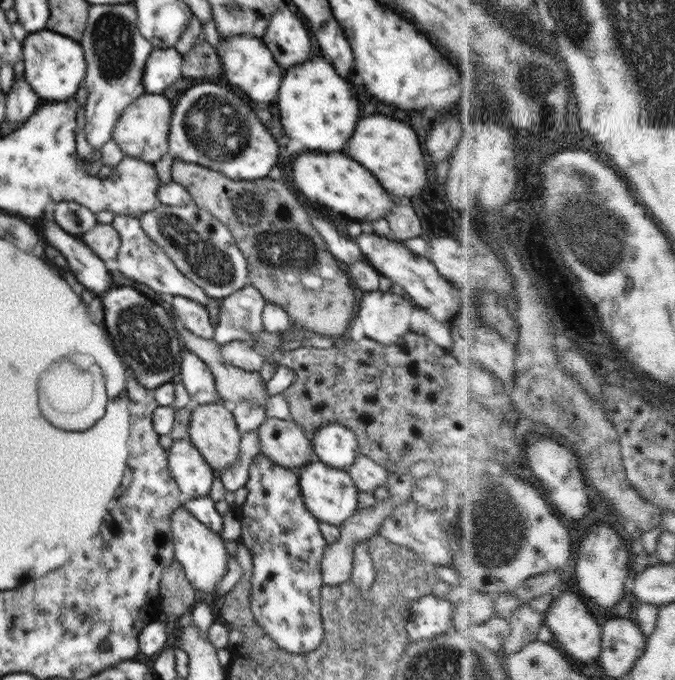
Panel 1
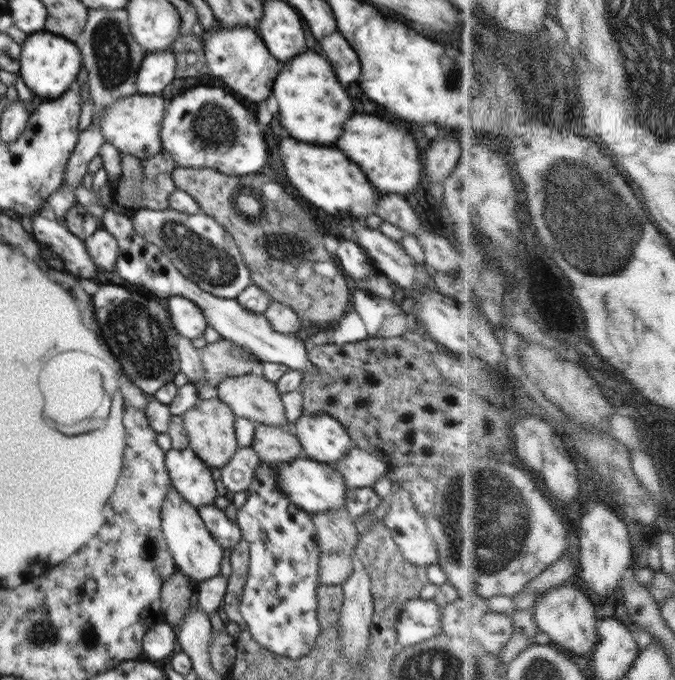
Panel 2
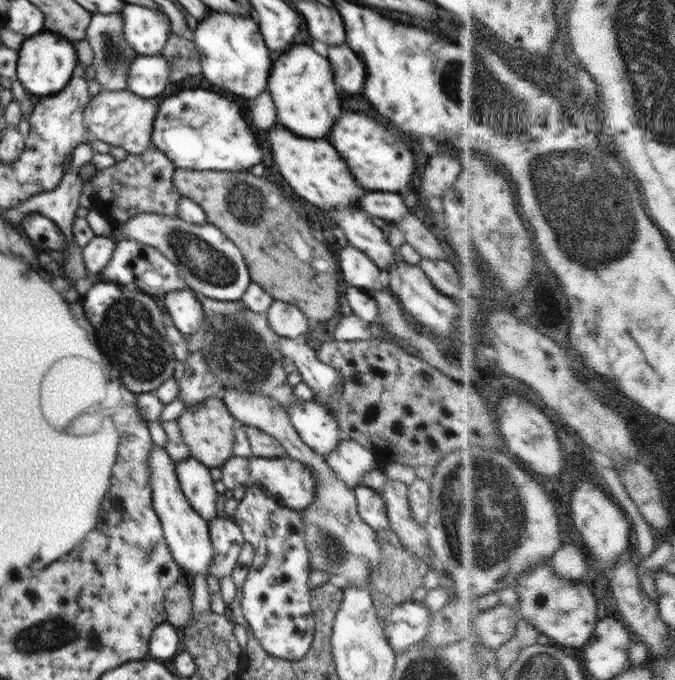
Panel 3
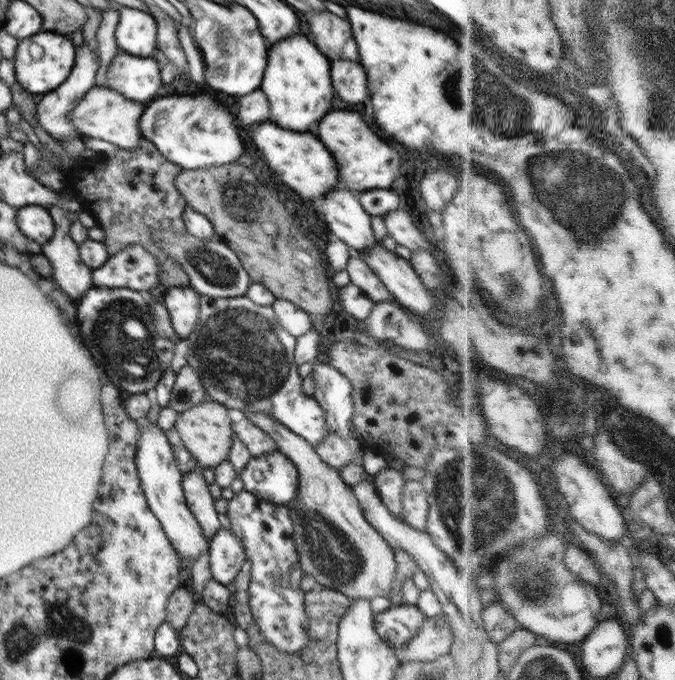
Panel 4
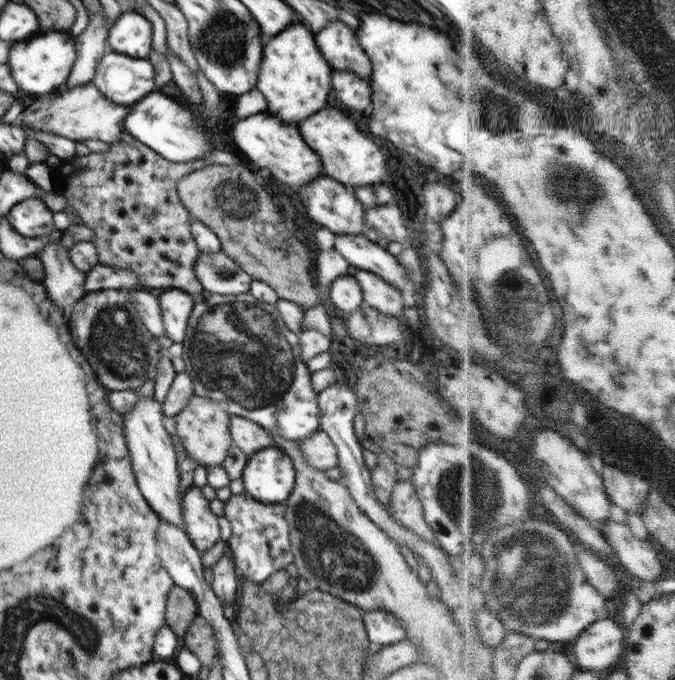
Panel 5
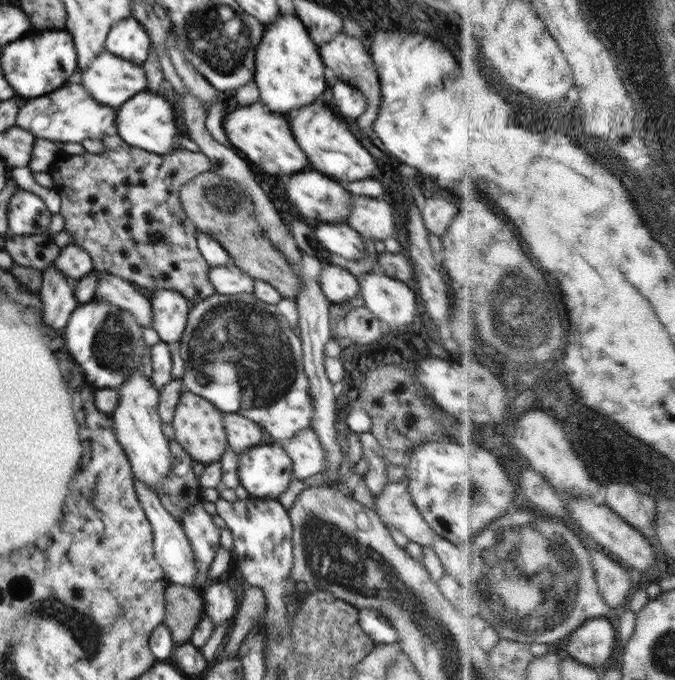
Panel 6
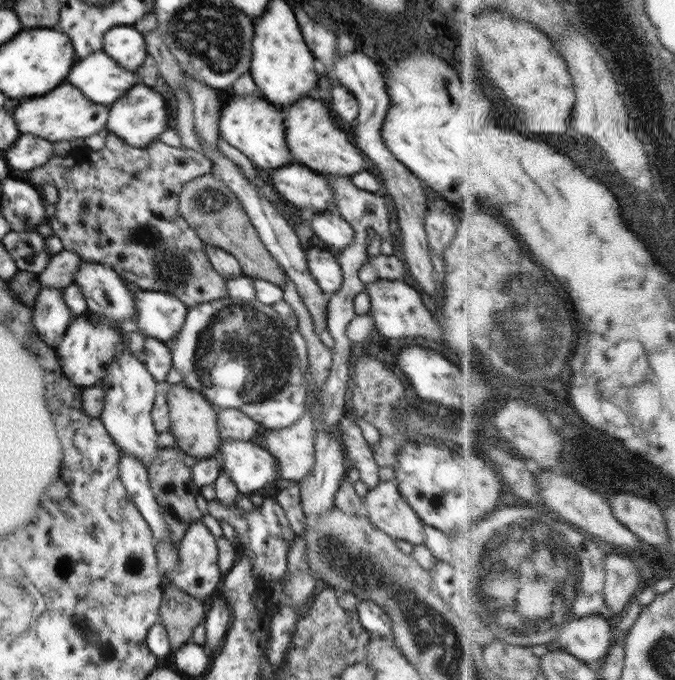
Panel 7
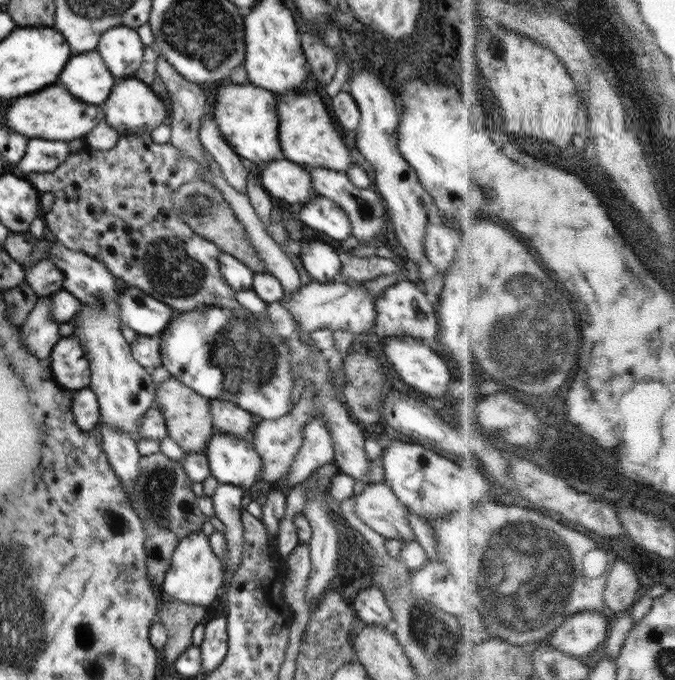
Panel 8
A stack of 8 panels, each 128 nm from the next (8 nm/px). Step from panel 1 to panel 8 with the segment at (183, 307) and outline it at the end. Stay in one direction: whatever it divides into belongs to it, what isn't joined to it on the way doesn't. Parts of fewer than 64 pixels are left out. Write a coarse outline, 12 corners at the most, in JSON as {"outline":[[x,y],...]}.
{"outline":[[126,285],[118,301],[122,325],[160,337],[179,313]]}

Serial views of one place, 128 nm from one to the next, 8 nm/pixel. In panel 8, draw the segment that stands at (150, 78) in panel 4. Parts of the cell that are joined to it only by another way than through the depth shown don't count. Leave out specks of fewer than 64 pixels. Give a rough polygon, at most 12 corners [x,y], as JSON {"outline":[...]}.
{"outline":[[100,53],[71,56],[57,82],[102,106],[118,80]]}

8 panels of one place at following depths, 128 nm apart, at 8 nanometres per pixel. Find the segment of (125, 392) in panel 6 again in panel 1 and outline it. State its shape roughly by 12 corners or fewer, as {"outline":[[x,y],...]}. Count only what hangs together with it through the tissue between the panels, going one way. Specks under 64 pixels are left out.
{"outline":[[183,505],[170,516],[174,558],[212,594],[228,572],[221,535]]}

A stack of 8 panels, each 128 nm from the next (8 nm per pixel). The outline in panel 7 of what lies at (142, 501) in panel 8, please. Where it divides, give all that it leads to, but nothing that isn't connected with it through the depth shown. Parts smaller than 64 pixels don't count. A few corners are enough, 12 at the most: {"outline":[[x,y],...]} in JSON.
{"outline":[[178,447],[147,467],[152,493],[179,543],[204,513]]}

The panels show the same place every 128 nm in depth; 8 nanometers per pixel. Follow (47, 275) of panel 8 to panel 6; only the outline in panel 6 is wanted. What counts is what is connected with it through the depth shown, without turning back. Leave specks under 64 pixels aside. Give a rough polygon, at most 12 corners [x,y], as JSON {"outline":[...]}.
{"outline":[[76,244],[62,248],[54,264],[70,280],[95,271],[88,252]]}

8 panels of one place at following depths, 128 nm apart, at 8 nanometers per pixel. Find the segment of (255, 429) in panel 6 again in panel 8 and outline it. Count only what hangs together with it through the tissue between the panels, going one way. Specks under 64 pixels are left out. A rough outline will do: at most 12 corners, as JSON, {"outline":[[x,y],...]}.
{"outline":[[211,399],[218,433],[247,440],[256,425],[248,410]]}

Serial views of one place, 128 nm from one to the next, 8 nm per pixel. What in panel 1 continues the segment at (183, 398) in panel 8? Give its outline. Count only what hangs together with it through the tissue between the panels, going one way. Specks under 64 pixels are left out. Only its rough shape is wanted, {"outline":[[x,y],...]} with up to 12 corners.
{"outline":[[196,405],[187,437],[213,469],[238,460],[231,406]]}

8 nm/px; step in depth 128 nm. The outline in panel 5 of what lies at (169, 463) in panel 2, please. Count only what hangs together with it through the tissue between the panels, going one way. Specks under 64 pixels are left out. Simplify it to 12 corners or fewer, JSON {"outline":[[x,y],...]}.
{"outline":[[194,484],[182,498],[185,532],[204,553],[220,540],[219,516]]}

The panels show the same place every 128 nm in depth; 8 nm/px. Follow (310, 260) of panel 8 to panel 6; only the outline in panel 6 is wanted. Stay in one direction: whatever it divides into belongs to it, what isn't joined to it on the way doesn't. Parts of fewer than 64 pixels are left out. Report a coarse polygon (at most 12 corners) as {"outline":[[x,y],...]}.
{"outline":[[331,259],[322,262],[318,284],[330,304],[359,295],[355,276]]}

